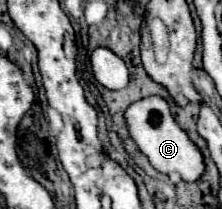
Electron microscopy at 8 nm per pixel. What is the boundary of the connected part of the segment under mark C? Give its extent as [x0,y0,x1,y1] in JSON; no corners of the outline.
[124,97,204,181]

